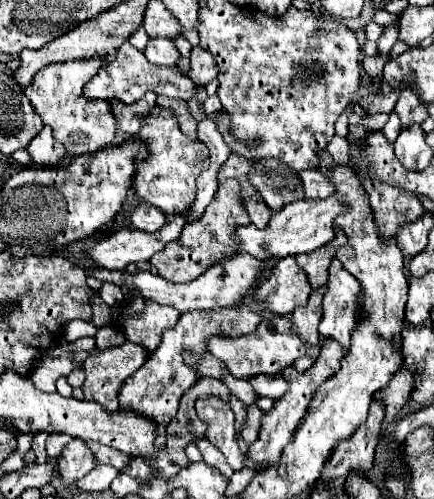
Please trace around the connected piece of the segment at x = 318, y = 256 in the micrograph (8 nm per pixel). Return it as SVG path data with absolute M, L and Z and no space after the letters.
M337 231L335 241L323 245L323 249L317 249L317 251L311 251L311 253L301 253L301 255L295 257L297 259L297 265L307 273L307 279L309 279L311 289L319 289L321 285L327 283L329 263L335 257L335 251L343 243L347 243L347 235L343 231Z

